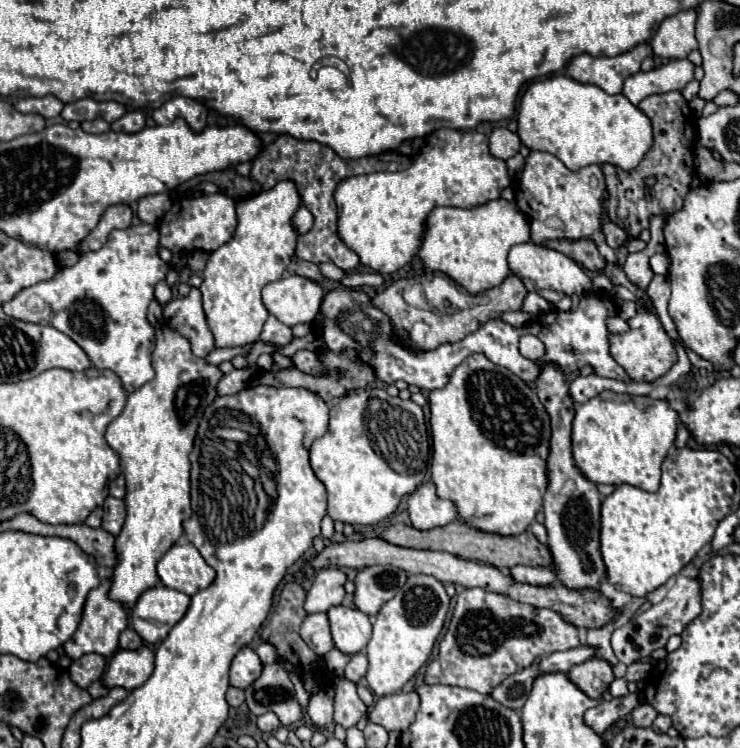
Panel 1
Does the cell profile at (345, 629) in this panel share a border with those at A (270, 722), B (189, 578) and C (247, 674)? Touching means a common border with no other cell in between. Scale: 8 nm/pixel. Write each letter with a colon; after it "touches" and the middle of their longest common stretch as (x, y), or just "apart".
A: apart
B: apart
C: apart

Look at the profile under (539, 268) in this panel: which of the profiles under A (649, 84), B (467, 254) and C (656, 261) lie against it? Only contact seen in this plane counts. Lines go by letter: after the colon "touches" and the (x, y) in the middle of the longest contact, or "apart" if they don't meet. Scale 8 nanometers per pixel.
A: apart
B: touches (508, 252)
C: apart

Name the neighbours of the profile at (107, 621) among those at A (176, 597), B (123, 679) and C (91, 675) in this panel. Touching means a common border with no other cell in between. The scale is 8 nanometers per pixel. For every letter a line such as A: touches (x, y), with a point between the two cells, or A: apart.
A: touches (127, 617)
B: touches (113, 653)
C: touches (91, 653)

